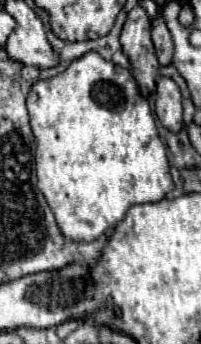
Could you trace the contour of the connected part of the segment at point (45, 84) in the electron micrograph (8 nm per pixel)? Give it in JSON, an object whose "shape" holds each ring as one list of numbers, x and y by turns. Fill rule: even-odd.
{"shape":[[88,52,74,60,58,78,34,82,26,100,36,138,38,188,52,208,66,240,92,242,114,228,134,204,158,202,174,190,166,148,158,136,148,100,140,94,130,70]]}

